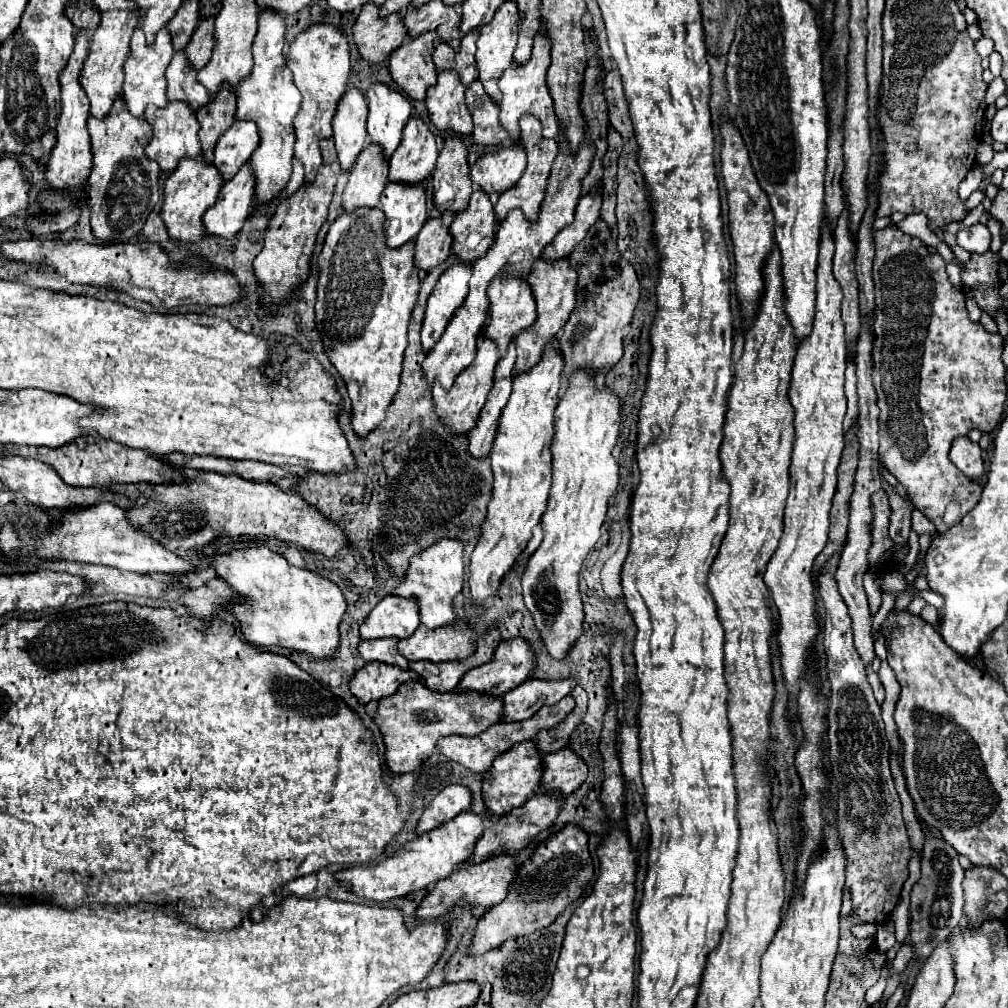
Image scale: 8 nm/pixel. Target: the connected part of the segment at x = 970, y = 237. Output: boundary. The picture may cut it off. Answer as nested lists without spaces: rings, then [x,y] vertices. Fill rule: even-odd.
[[[974,224],[968,228],[962,228],[958,232],[958,244],[968,252],[986,252],[990,248],[990,232],[982,224]]]

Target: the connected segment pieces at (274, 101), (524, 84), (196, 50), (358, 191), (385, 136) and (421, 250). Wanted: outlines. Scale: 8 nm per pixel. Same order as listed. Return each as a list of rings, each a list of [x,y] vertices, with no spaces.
[[[260,12],[258,18],[258,34],[252,44],[254,54],[254,70],[242,86],[238,86],[236,94],[236,118],[238,120],[252,120],[258,126],[260,146],[250,156],[248,164],[254,172],[256,190],[254,190],[254,208],[270,204],[274,198],[280,196],[284,186],[292,174],[292,158],[294,158],[294,126],[292,120],[300,108],[300,90],[292,82],[292,74],[284,60],[284,32],[286,24],[280,14],[274,12]]]
[[[538,32],[534,38],[534,48],[532,48],[532,56],[530,62],[524,66],[510,66],[506,68],[506,72],[500,78],[500,90],[502,90],[502,102],[500,102],[500,124],[508,130],[510,138],[514,144],[520,144],[520,128],[518,128],[518,120],[522,116],[534,116],[540,120],[542,124],[542,136],[544,138],[556,138],[558,134],[558,120],[554,114],[554,106],[552,106],[552,98],[546,86],[546,70],[550,66],[550,46],[546,46],[546,34]]]
[[[210,18],[210,22],[200,22],[188,42],[188,46],[184,48],[188,62],[200,70],[210,62],[210,54],[212,54],[212,46],[214,46],[214,18]]]
[[[368,144],[350,172],[342,208],[348,212],[354,212],[356,208],[376,208],[380,204],[380,194],[388,184],[386,174],[388,162],[382,162],[382,154]]]
[[[384,84],[368,90],[368,136],[370,142],[382,148],[384,160],[390,160],[402,140],[402,130],[410,120],[410,100]]]
[[[438,218],[428,220],[414,242],[416,268],[430,272],[432,268],[440,266],[450,256],[450,246],[452,246],[452,238],[448,228],[444,228]]]

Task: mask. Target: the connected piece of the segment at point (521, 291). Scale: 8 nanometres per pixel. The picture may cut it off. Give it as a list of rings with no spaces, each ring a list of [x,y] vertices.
[[[496,278],[490,284],[488,300],[490,300],[490,306],[488,306],[490,322],[486,324],[486,328],[482,328],[482,334],[484,334],[484,338],[490,338],[492,342],[496,342],[496,346],[500,350],[500,358],[502,358],[506,354],[506,348],[512,342],[512,338],[518,332],[522,332],[534,324],[534,318],[536,318],[534,298],[530,296],[530,286],[526,280],[522,280],[522,278]]]

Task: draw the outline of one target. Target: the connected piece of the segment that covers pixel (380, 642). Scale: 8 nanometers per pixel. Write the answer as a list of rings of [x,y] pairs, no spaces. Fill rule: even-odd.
[[[378,638],[374,642],[360,642],[358,652],[364,658],[364,662],[384,662],[384,664],[394,664],[402,670],[408,670],[408,660],[402,658],[396,650],[398,640],[394,638]]]

